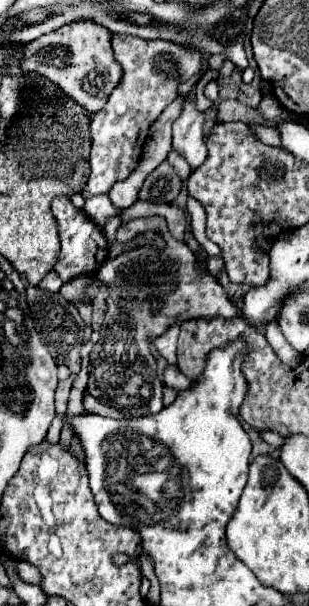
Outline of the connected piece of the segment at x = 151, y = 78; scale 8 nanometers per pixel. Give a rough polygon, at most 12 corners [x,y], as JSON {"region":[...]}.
{"region":[[113,34],[123,78],[91,114],[83,198],[135,170],[155,118],[201,68],[167,40]]}

